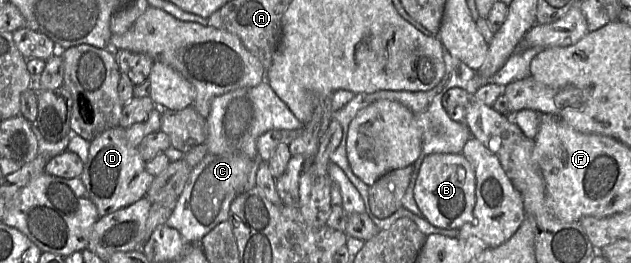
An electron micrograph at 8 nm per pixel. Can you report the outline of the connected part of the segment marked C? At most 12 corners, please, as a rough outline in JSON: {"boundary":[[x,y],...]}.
{"boundary":[[265,80],[213,98],[165,223],[200,244],[256,186],[257,139],[304,126]]}

